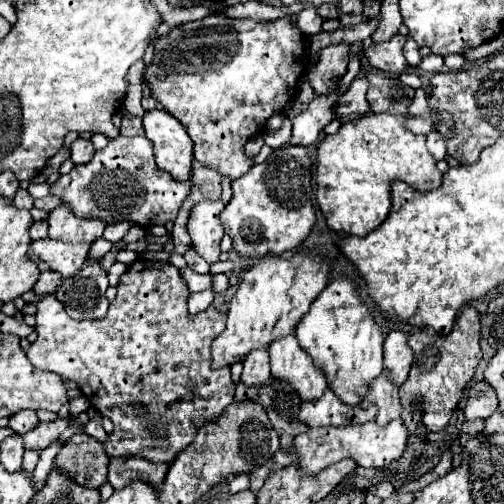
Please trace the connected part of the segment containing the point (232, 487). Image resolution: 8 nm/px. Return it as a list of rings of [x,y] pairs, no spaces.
[[[241,474],[241,476],[233,476],[229,480],[229,492],[235,494],[239,490],[247,490],[251,484],[251,474]]]

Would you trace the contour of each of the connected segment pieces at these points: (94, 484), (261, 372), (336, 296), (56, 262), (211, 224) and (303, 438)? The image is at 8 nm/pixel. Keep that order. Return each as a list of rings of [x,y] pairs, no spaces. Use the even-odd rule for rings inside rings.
[[[81,432],[65,442],[53,466],[65,470],[77,484],[85,488],[99,488],[107,480],[109,458],[105,456],[101,442]]]
[[[259,348],[249,352],[249,356],[245,356],[243,362],[243,374],[241,380],[245,384],[253,384],[253,386],[261,386],[267,384],[271,380],[271,372],[269,372],[269,350],[267,348]]]
[[[341,276],[325,286],[325,290],[311,304],[311,310],[295,328],[295,336],[311,354],[315,364],[323,368],[329,386],[345,404],[359,404],[369,382],[383,370],[385,336],[351,278]]]
[[[43,238],[43,240],[35,240],[31,244],[31,250],[39,260],[47,262],[51,270],[59,272],[61,276],[73,276],[87,262],[91,244],[85,242],[67,244],[63,240]]]
[[[203,200],[195,204],[191,210],[187,232],[193,240],[193,248],[209,262],[215,264],[219,260],[219,242],[225,234],[225,228],[221,224],[221,210],[225,208],[223,200]]]
[[[397,418],[385,426],[379,426],[375,420],[371,420],[365,424],[349,424],[345,428],[311,428],[309,432],[295,436],[291,446],[297,450],[297,460],[301,462],[301,468],[307,474],[317,474],[319,470],[347,456],[351,456],[363,468],[383,468],[391,460],[401,458],[407,446],[407,438],[409,438],[407,426],[403,424],[401,418]]]

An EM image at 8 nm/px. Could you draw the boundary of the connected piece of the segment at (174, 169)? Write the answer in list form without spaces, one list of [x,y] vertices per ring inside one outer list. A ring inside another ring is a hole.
[[[163,108],[145,112],[143,116],[145,136],[153,142],[155,162],[161,170],[169,172],[175,180],[191,178],[193,142],[181,122]]]

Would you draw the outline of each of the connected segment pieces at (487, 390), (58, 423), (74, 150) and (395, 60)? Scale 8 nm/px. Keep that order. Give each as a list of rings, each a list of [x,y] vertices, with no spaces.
[[[475,382],[471,384],[467,392],[467,404],[465,404],[465,418],[475,420],[475,418],[489,418],[497,410],[497,394],[495,390],[485,382]]]
[[[67,416],[67,418],[57,418],[53,422],[39,422],[37,428],[29,430],[25,436],[23,436],[23,442],[25,442],[25,448],[47,448],[71,422],[75,420],[75,416]]]
[[[79,138],[79,140],[75,140],[73,146],[71,146],[71,160],[73,160],[75,164],[85,164],[85,162],[89,162],[89,160],[93,158],[93,154],[95,154],[95,146],[93,146],[91,140]]]
[[[393,36],[391,42],[383,42],[383,44],[377,44],[377,46],[369,46],[365,50],[365,58],[369,60],[369,64],[377,70],[383,70],[383,72],[393,72],[393,74],[403,74],[407,72],[409,64],[403,56],[403,46],[407,42],[407,36]]]

